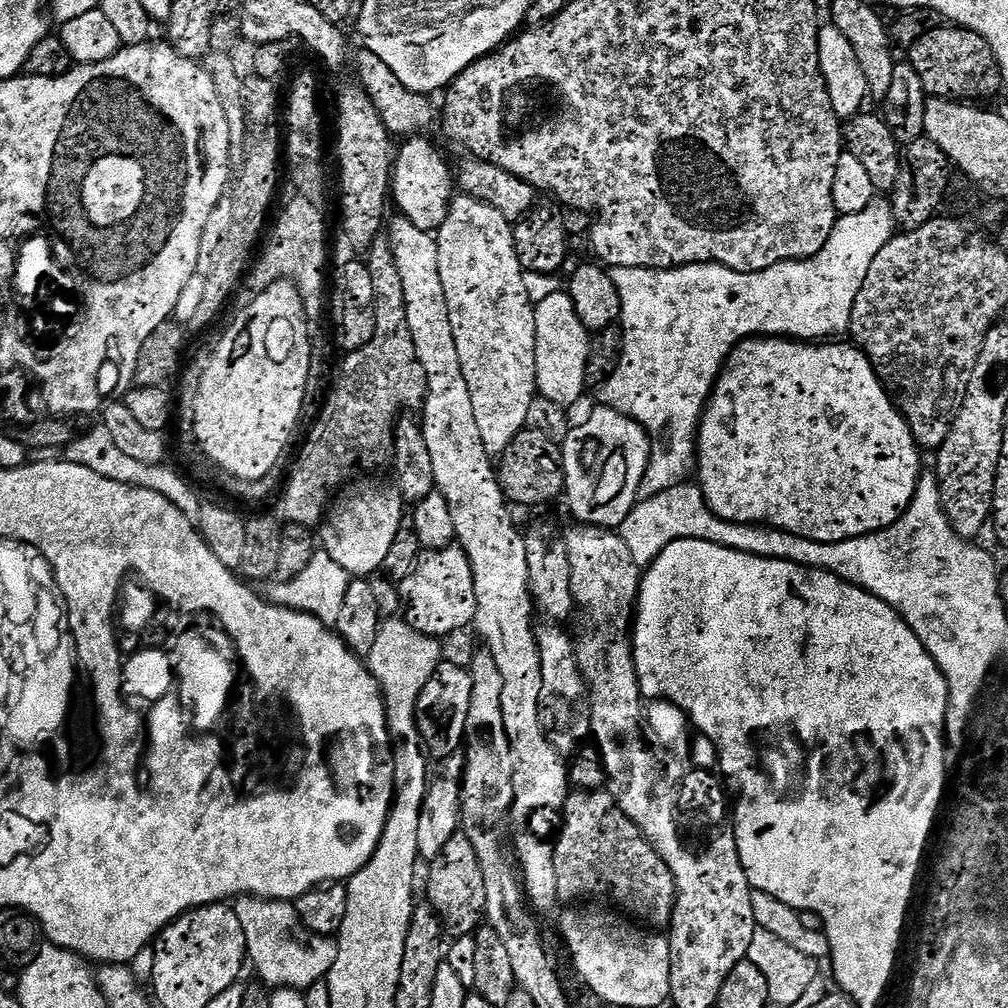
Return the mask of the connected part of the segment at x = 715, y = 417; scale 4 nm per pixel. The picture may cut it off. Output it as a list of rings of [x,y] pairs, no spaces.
[[[749,338],[743,340],[728,355],[728,361],[724,363],[712,390],[710,403],[705,405],[704,415],[701,416],[700,426],[697,429],[696,475],[698,474],[698,486],[706,486],[701,492],[702,498],[711,501],[714,506],[718,506],[715,508],[718,512],[756,512],[766,520],[773,520],[780,526],[798,530],[811,538],[811,540],[804,540],[796,536],[784,537],[774,534],[769,538],[757,538],[756,535],[750,534],[751,529],[747,525],[723,523],[721,528],[711,535],[710,539],[716,544],[725,548],[738,549],[739,552],[750,553],[752,556],[761,556],[764,559],[786,559],[807,568],[819,568],[834,572],[836,576],[841,577],[838,566],[842,561],[833,544],[883,530],[901,519],[916,494],[922,465],[920,465],[919,456],[914,452],[906,452],[908,446],[900,440],[898,432],[904,428],[907,429],[907,421],[903,419],[899,411],[894,412],[893,397],[889,395],[880,377],[876,375],[876,369],[873,368],[871,360],[859,347],[853,346],[851,343],[848,343],[849,345],[830,343],[834,342],[801,342],[796,338]]]

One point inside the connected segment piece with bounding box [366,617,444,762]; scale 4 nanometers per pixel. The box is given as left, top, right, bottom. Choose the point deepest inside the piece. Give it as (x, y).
(397, 656)

